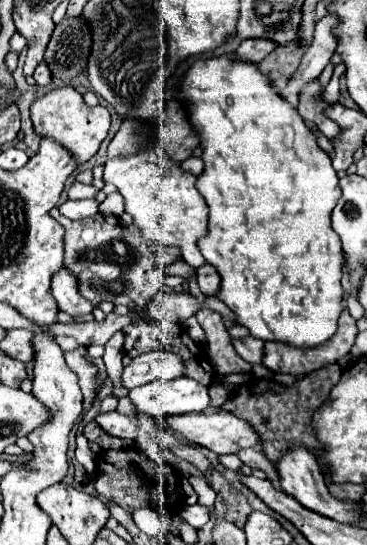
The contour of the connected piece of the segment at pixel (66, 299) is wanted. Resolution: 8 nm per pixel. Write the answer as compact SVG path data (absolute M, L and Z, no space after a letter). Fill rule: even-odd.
M62 267L54 277L52 277L52 295L58 301L58 309L66 311L72 317L86 315L94 309L94 305L82 297L78 289L78 277L68 267Z

